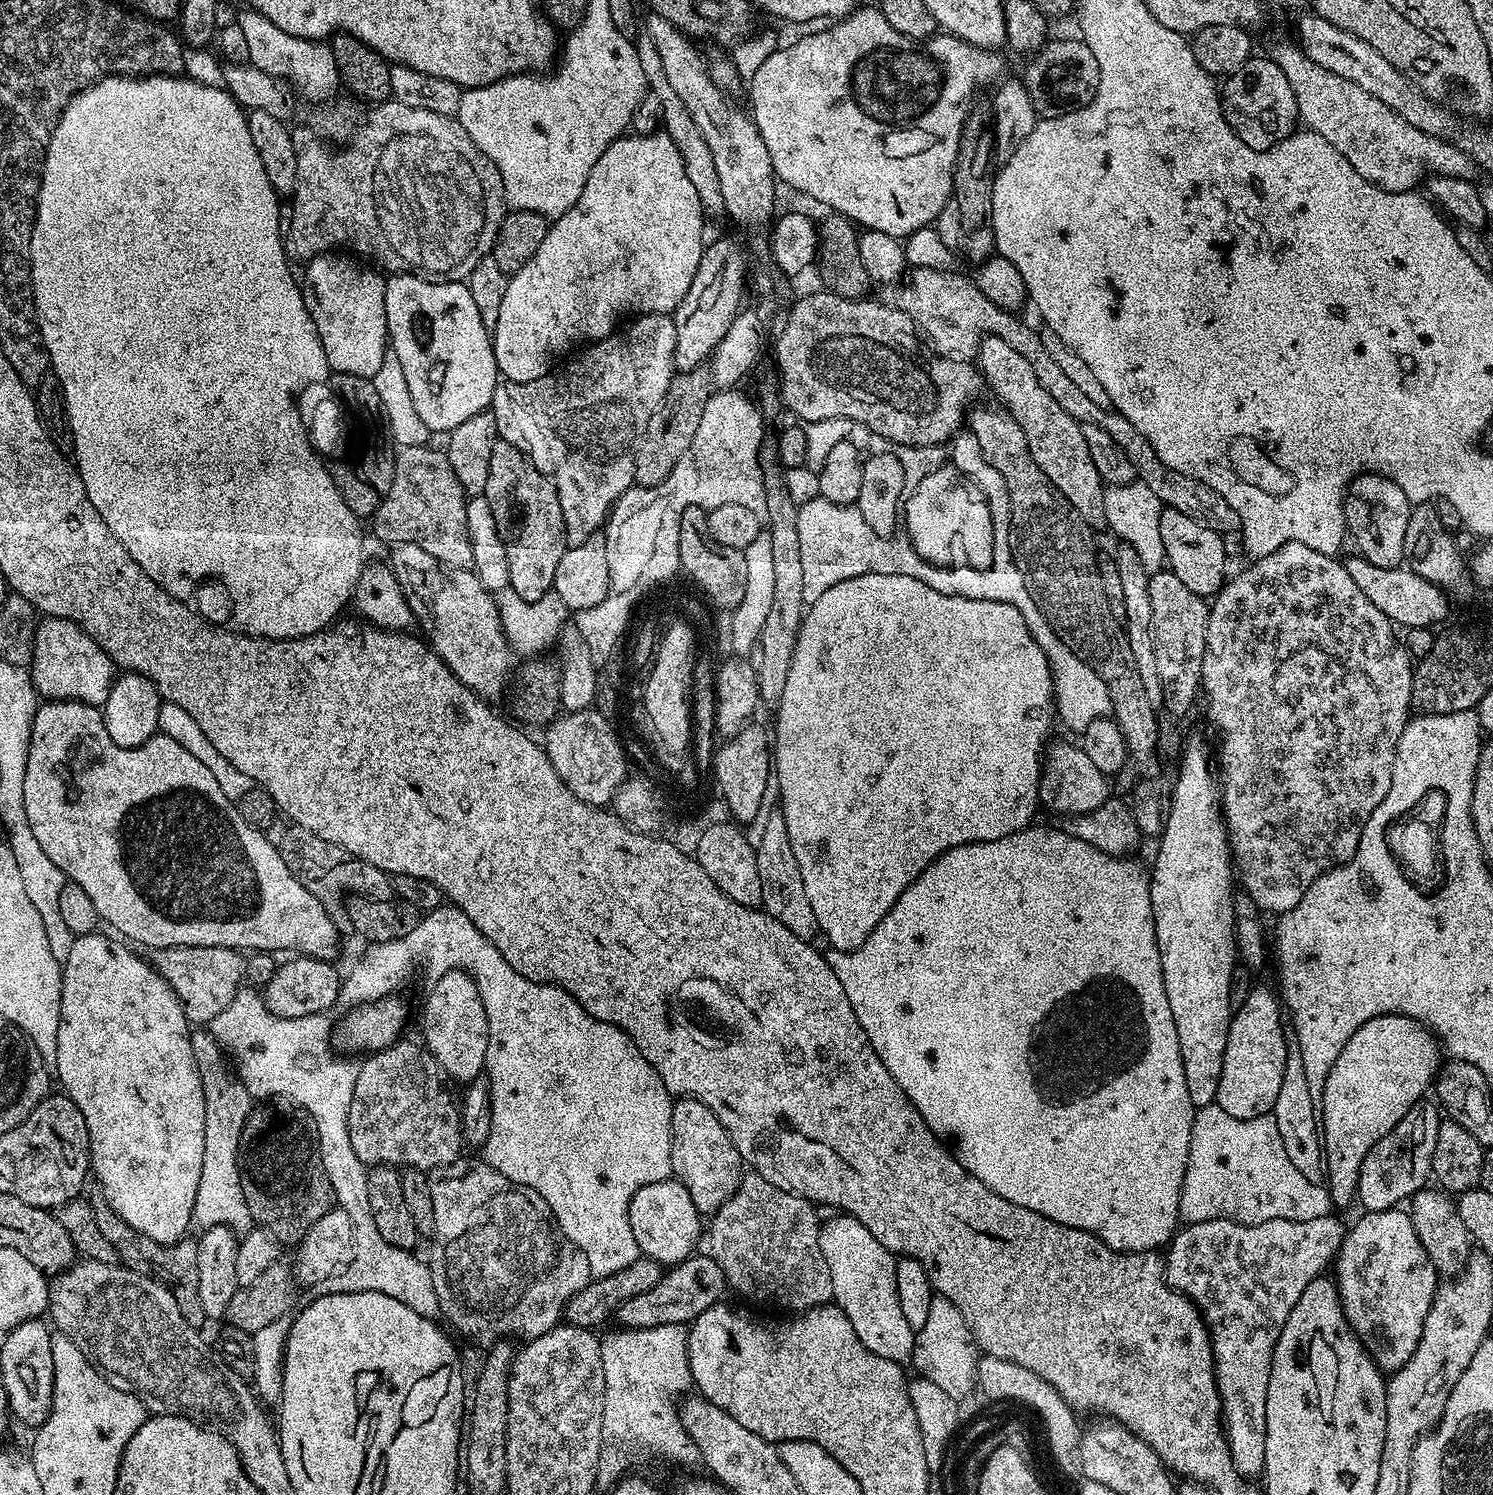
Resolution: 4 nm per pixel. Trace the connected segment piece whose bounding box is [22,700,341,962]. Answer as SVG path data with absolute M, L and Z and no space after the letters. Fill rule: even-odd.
M49 700L41 703L32 717L32 733L30 734L30 750L26 758L26 778L22 786L22 798L26 818L30 822L30 830L34 838L38 838L38 846L42 846L46 858L62 870L62 874L78 886L82 886L87 897L94 902L94 910L104 924L113 928L125 941L133 945L145 944L148 950L157 948L234 948L237 950L255 950L281 954L288 952L302 956L310 956L313 960L335 961L336 951L340 948L341 933L334 926L330 914L290 874L286 862L282 862L282 854L275 843L264 837L259 828L250 826L236 811L233 801L222 794L222 786L218 786L218 778L186 750L186 746L174 742L174 738L157 734L149 738L145 744L137 748L123 748L115 744L104 725L104 713L95 704L83 704L80 700Z

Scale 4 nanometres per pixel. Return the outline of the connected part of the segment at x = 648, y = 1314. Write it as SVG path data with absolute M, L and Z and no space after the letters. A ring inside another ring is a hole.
M693 1254L677 1265L667 1269L650 1290L630 1298L616 1312L615 1319L625 1329L652 1329L654 1326L689 1325L698 1314L704 1313L723 1299L727 1280L719 1264L711 1255Z

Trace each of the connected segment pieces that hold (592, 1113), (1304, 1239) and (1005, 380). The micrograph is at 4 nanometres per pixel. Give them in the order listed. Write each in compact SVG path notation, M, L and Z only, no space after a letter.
M441 906L434 911L421 915L418 926L410 930L402 938L394 938L390 942L381 944L368 944L365 947L364 957L349 970L348 976L343 977L342 992L348 996L349 1005L369 1004L375 1000L382 1000L386 996L399 993L400 984L404 984L416 972L416 964L429 976L429 981L434 982L442 974L455 972L457 970L468 973L478 986L478 994L482 998L482 1006L486 1010L488 1019L488 1045L486 1046L486 1058L484 1059L484 1072L488 1081L492 1083L490 1090L490 1138L486 1138L482 1149L483 1159L498 1174L510 1178L510 1182L515 1184L525 1184L527 1188L533 1188L550 1206L550 1210L556 1219L556 1225L570 1238L572 1242L586 1255L587 1262L590 1263L592 1275L595 1279L604 1279L610 1274L620 1273L629 1268L633 1262L639 1259L640 1251L637 1246L637 1239L629 1224L629 1206L634 1198L634 1194L642 1186L653 1185L654 1182L664 1181L672 1176L672 1105L674 1097L666 1090L662 1078L658 1078L658 1070L642 1058L642 1050L634 1046L631 1040L622 1029L614 1026L610 1022L602 1022L594 1018L589 1012L578 1003L564 988L557 988L555 984L539 984L514 970L502 954L498 954L495 946L488 941L466 918L466 914L461 908L455 906Z
M1329 1214L1322 1218L1310 1218L1306 1222L1271 1220L1261 1224L1239 1224L1237 1220L1207 1220L1197 1224L1184 1224L1167 1245L1166 1253L1168 1252L1168 1256L1163 1257L1166 1283L1175 1288L1176 1291L1181 1292L1183 1296L1188 1297L1196 1305L1208 1325L1212 1338L1212 1364L1216 1367L1216 1389L1220 1395L1222 1431L1228 1441L1232 1465L1245 1478L1259 1477L1264 1470L1264 1459L1266 1458L1266 1386L1270 1386L1270 1366L1274 1358L1274 1346L1282 1334L1282 1326L1286 1326L1286 1318L1290 1318L1290 1310L1294 1310L1294 1302L1298 1302L1298 1298L1302 1298L1302 1290L1306 1290L1306 1286L1310 1286L1310 1282L1314 1282L1314 1278L1327 1269L1324 1268L1327 1264L1329 1267L1335 1261L1336 1253L1340 1251L1340 1243L1344 1241L1345 1225L1340 1225L1334 1217L1335 1215Z
M986 336L980 342L976 352L978 371L983 383L1001 400L1003 411L1008 412L1018 426L1022 426L1022 434L1026 434L1026 446L1038 462L1038 470L1050 478L1052 485L1070 502L1073 510L1079 514L1088 527L1093 530L1103 529L1106 520L1106 507L1103 505L1106 485L1104 479L1094 467L1094 458L1090 458L1090 446L1086 446L1084 429L1080 421L1070 418L1050 394L1046 394L1046 386L1038 382L1034 375L1034 366L1012 349L1002 338Z

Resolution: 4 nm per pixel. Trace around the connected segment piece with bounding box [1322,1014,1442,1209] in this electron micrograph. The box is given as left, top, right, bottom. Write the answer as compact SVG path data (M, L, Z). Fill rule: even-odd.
M1369 1015L1368 1021L1354 1034L1350 1042L1342 1046L1342 1054L1334 1058L1330 1074L1324 1079L1322 1095L1322 1149L1326 1165L1326 1187L1332 1195L1333 1205L1337 1209L1348 1208L1357 1199L1356 1184L1360 1181L1360 1167L1366 1154L1402 1118L1415 1106L1421 1103L1424 1091L1433 1087L1436 1073L1441 1067L1442 1048L1435 1036L1422 1022L1409 1016Z

